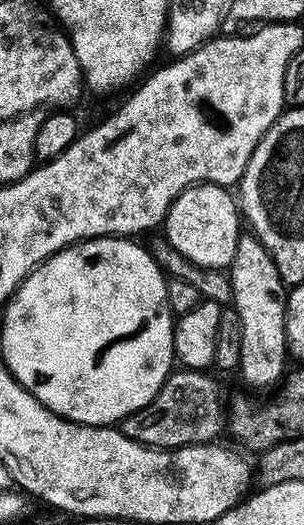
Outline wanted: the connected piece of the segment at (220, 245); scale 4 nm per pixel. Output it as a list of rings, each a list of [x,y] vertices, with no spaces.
[[[204,185],[189,189],[173,204],[166,217],[164,235],[170,245],[176,248],[192,263],[205,269],[229,270],[235,261],[242,236],[242,216],[237,200],[225,186]]]

